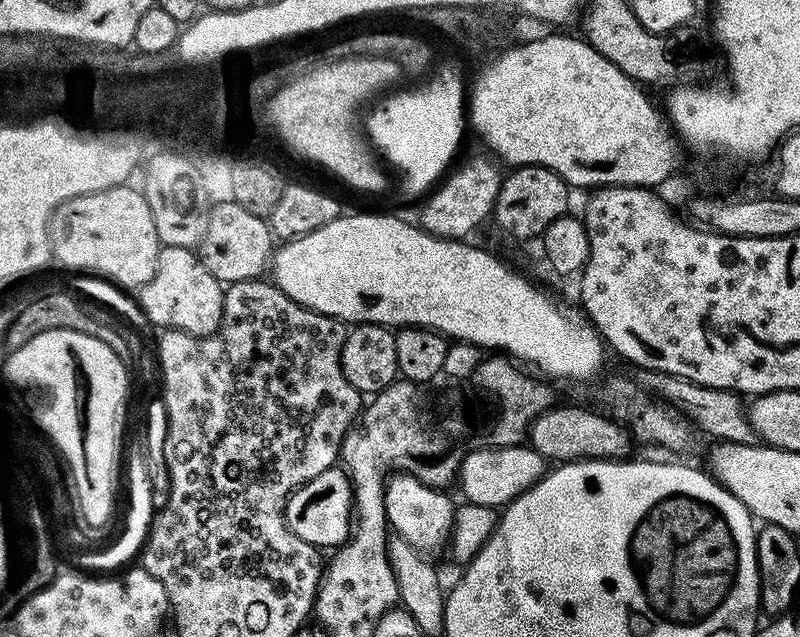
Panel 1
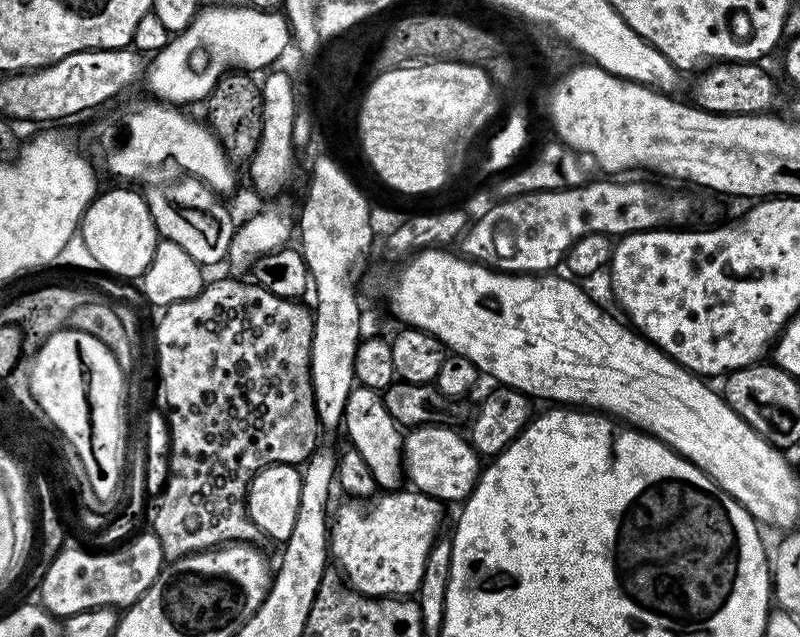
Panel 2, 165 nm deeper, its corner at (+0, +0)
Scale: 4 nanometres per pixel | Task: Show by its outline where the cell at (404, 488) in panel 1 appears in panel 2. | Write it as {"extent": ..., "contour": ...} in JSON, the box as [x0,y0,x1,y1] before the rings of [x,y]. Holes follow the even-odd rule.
{"extent":[342,387,403,490],"contour":[[[355,387],[348,397],[346,407],[342,413],[346,432],[352,442],[353,451],[366,462],[371,470],[373,481],[384,490],[397,489],[400,482],[400,462],[402,466],[403,435],[399,434],[399,427],[384,406],[381,395],[372,388]]]}

